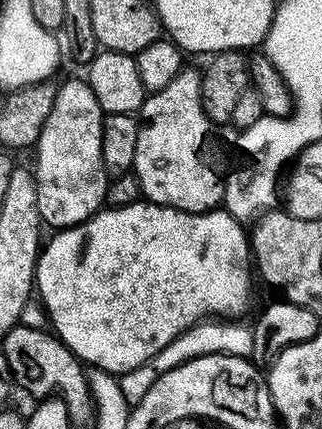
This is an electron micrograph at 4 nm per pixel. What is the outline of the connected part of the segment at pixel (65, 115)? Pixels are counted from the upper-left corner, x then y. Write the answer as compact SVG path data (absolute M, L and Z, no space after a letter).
M78 78L58 86L52 112L48 112L36 143L38 160L32 166L38 184L40 216L55 231L86 222L103 209L106 200L108 175L100 148L104 115L89 82Z

